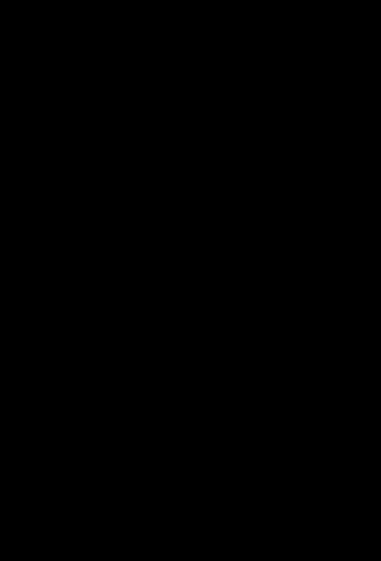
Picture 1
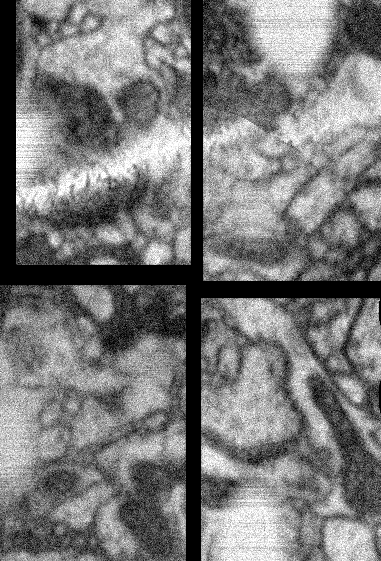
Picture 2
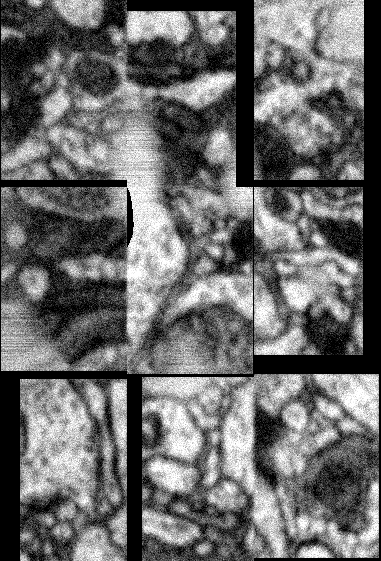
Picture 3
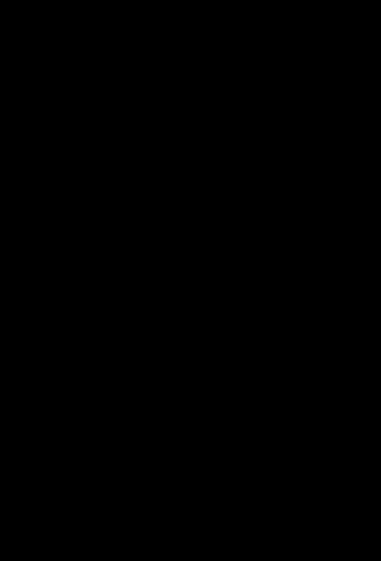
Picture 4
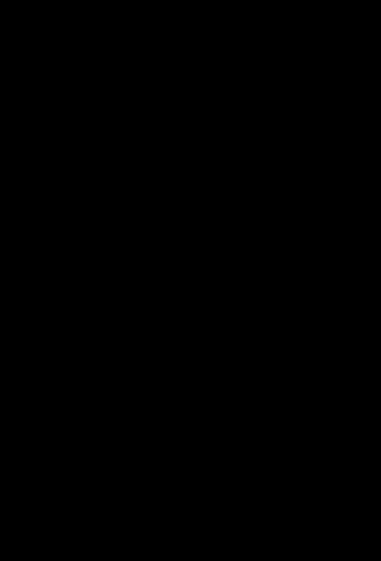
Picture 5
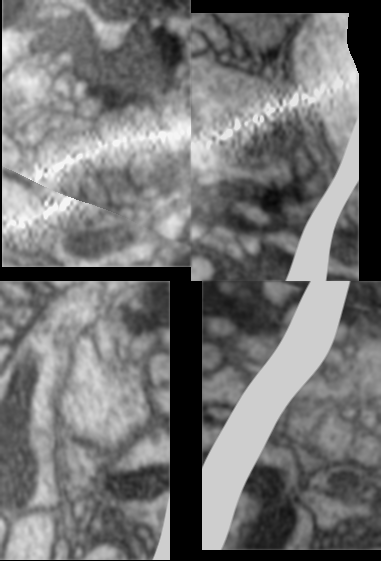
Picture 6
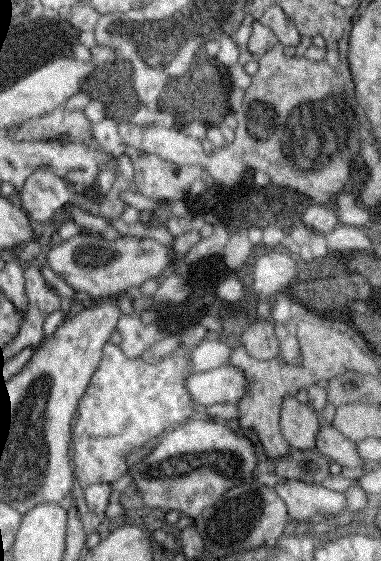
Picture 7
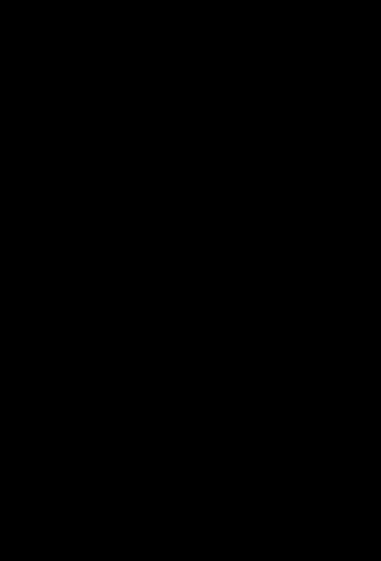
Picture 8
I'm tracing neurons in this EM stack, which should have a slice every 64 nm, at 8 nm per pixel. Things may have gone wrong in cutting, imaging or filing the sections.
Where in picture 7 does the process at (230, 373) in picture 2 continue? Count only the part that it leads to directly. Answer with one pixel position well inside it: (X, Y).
(135, 338)

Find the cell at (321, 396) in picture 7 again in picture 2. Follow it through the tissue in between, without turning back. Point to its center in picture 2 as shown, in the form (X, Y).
(49, 416)

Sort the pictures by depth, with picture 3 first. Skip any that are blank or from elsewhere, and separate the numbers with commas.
3, 7, 6, 2

